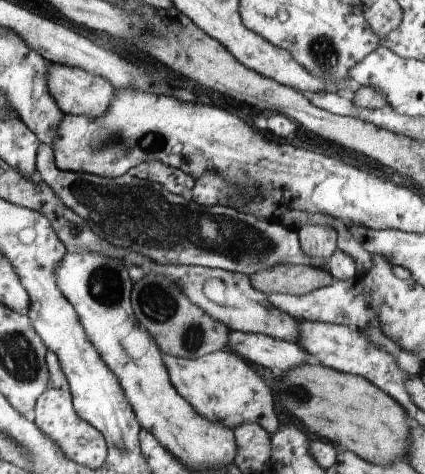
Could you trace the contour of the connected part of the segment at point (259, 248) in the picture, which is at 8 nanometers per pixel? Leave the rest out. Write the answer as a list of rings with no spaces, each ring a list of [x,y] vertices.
[[[40,143],[38,148],[36,170],[40,173],[41,179],[68,208],[87,220],[92,232],[96,232],[98,236],[114,246],[130,248],[138,254],[152,258],[158,264],[198,265],[240,272],[249,277],[263,268],[308,264],[308,258],[298,241],[299,233],[292,228],[284,227],[277,220],[258,218],[228,206],[199,205],[196,200],[184,200],[184,196],[170,192],[168,188],[164,188],[164,185],[156,181],[136,178],[130,172],[110,179],[96,174],[64,171],[55,163],[54,149],[46,143]]]

